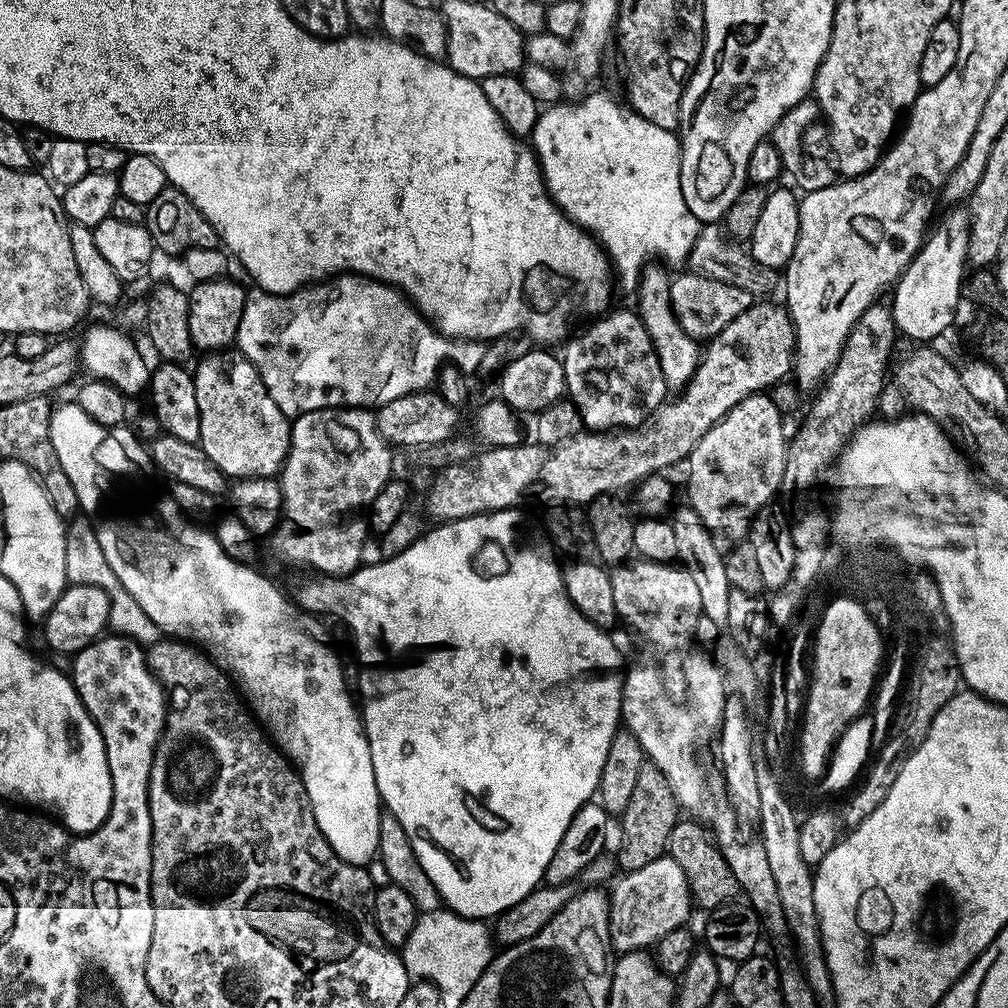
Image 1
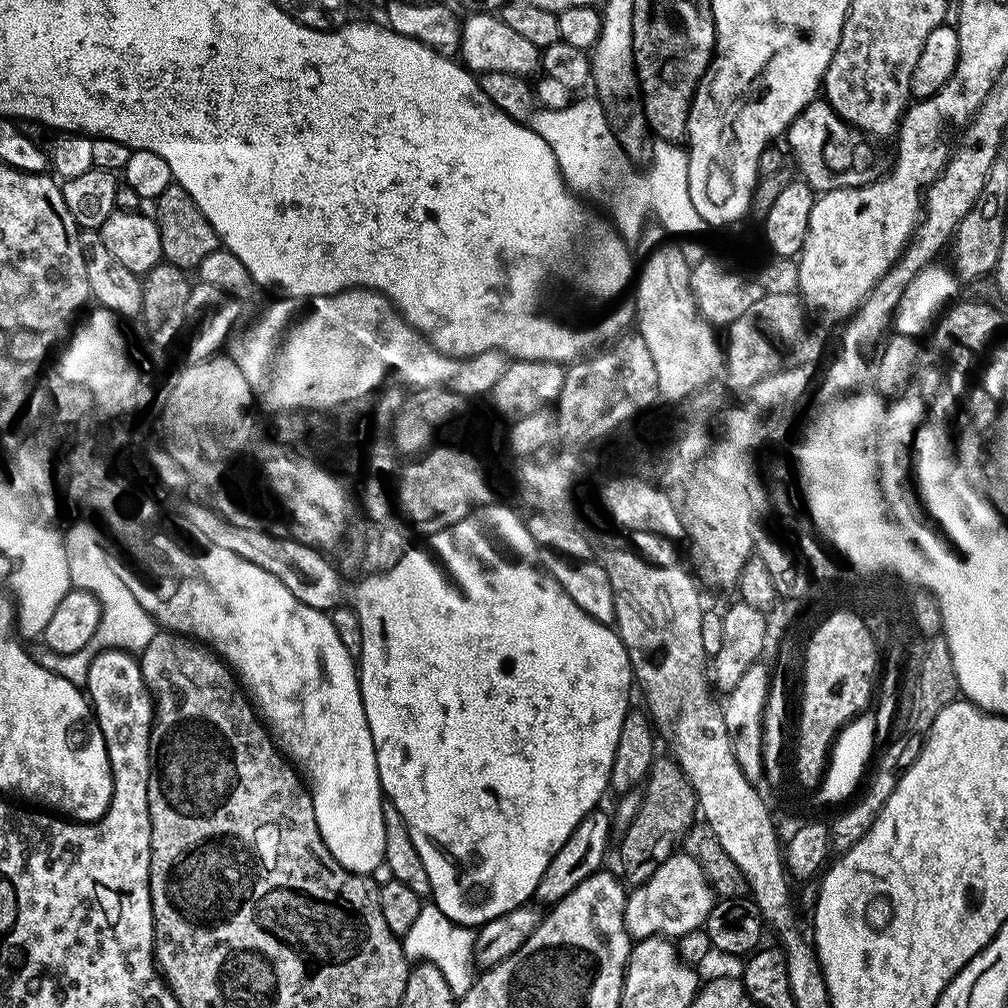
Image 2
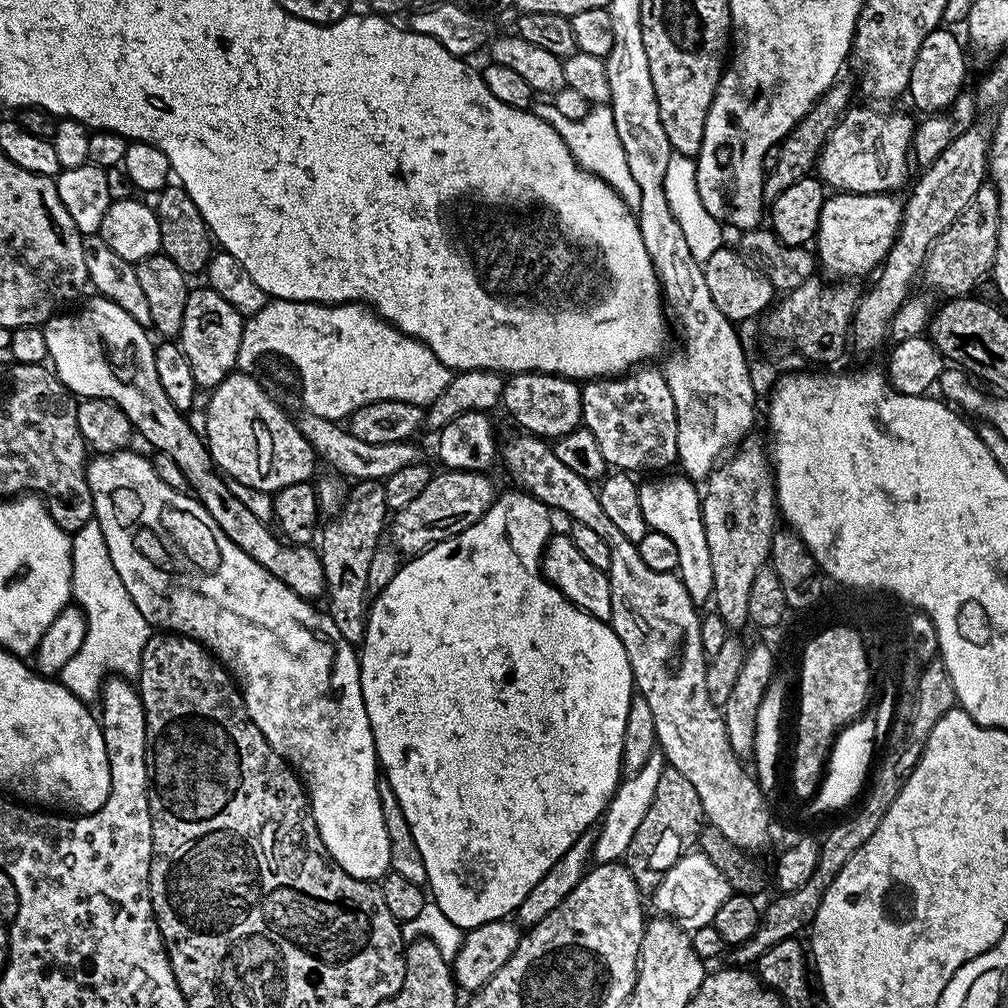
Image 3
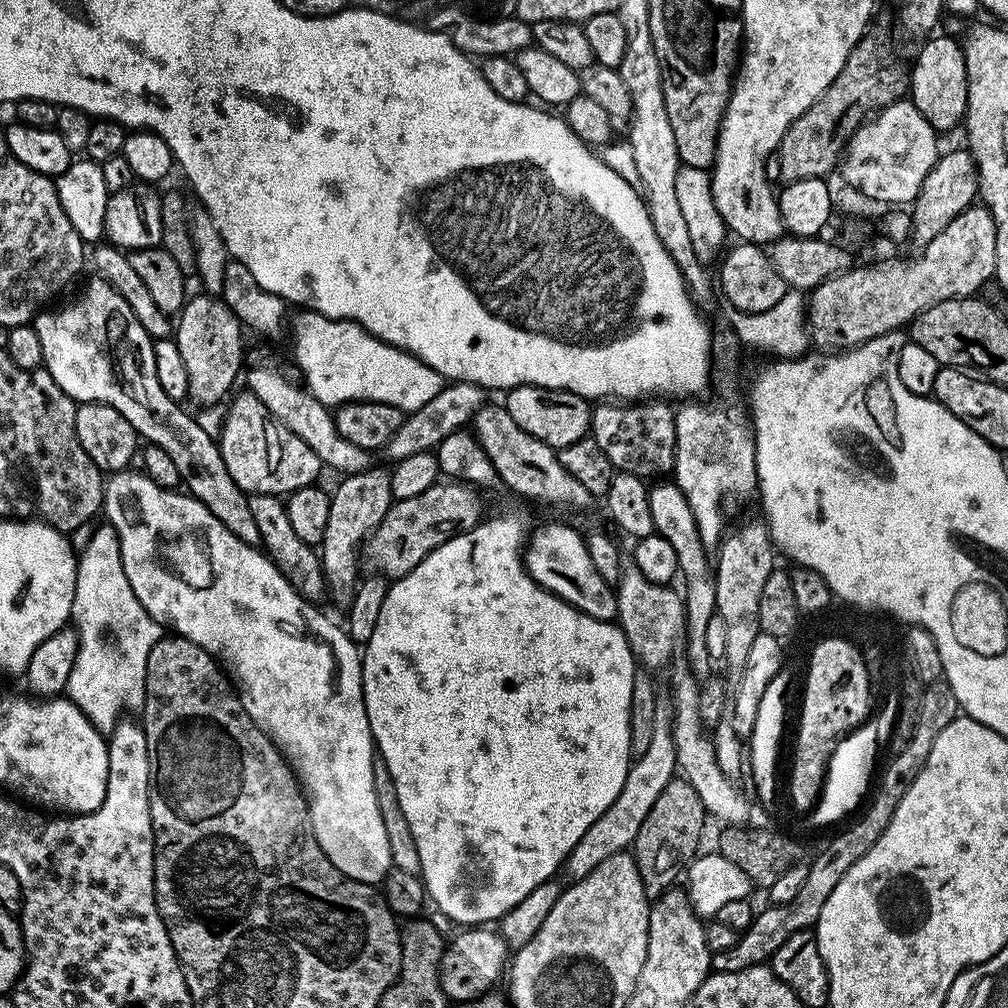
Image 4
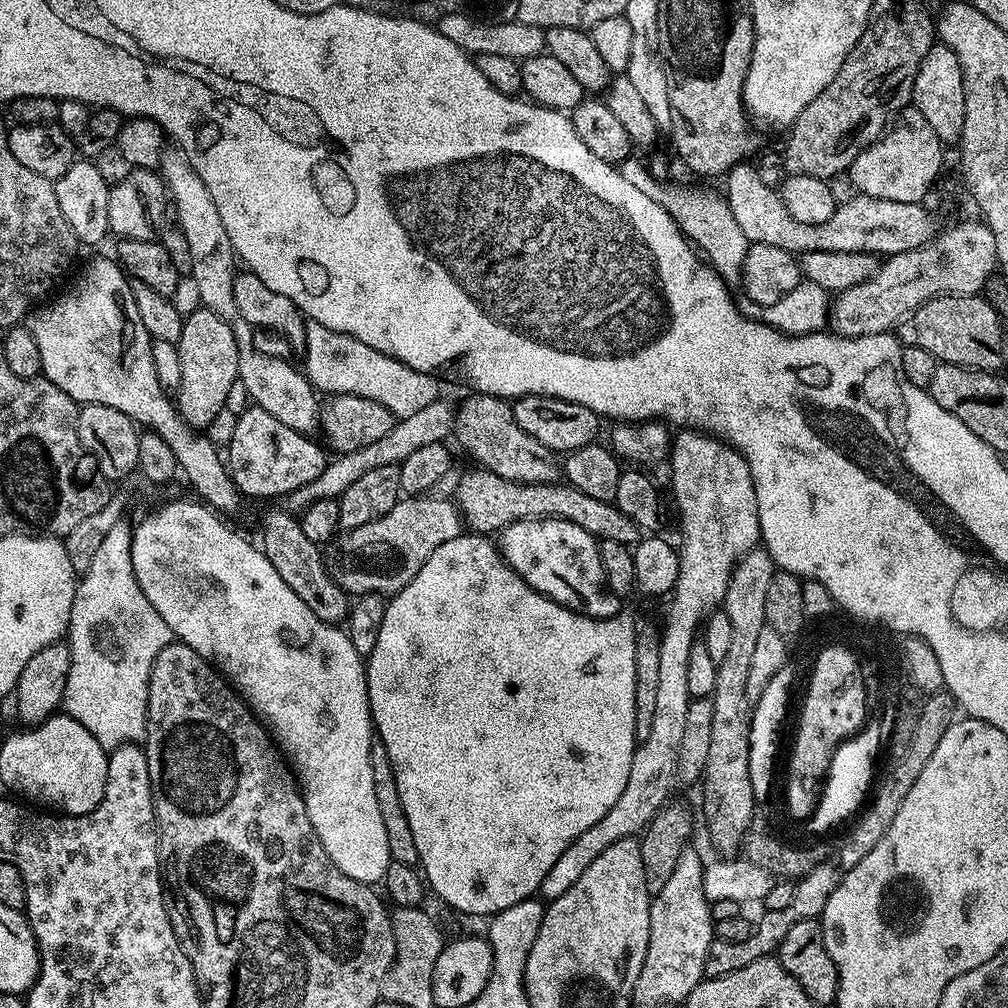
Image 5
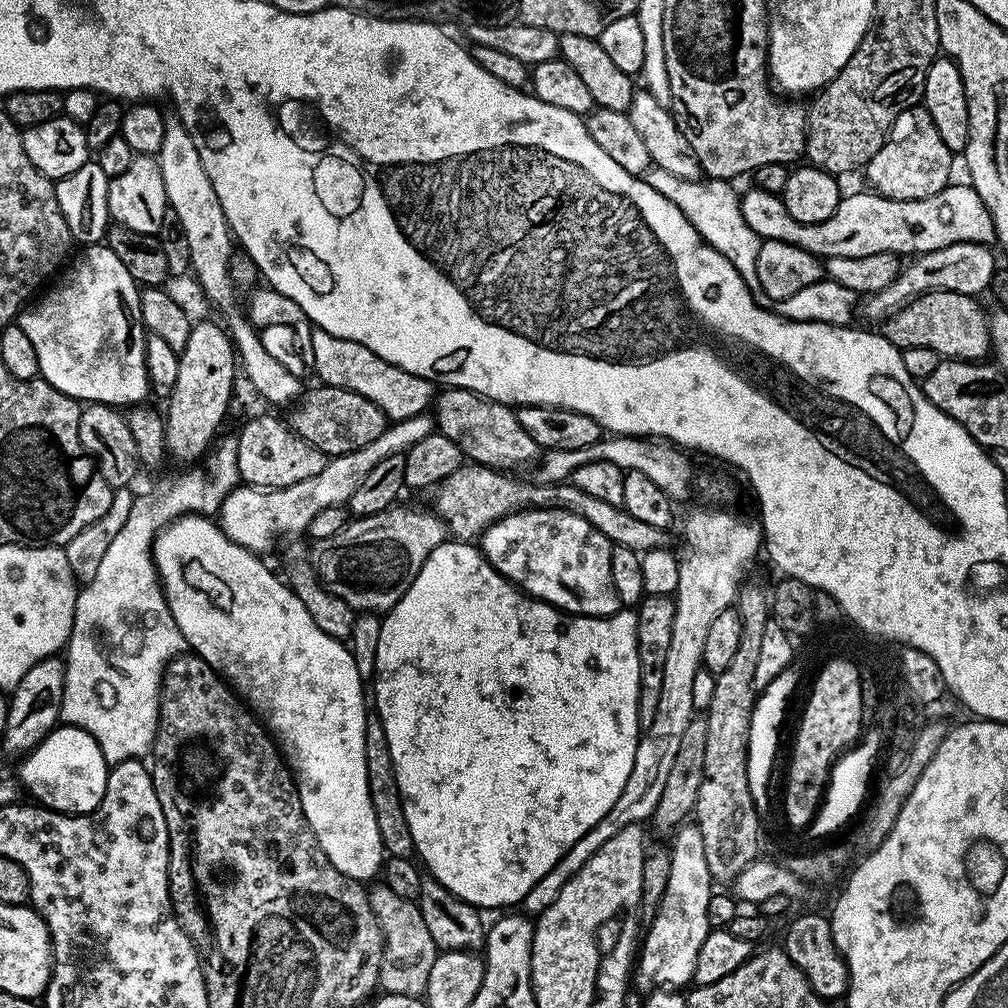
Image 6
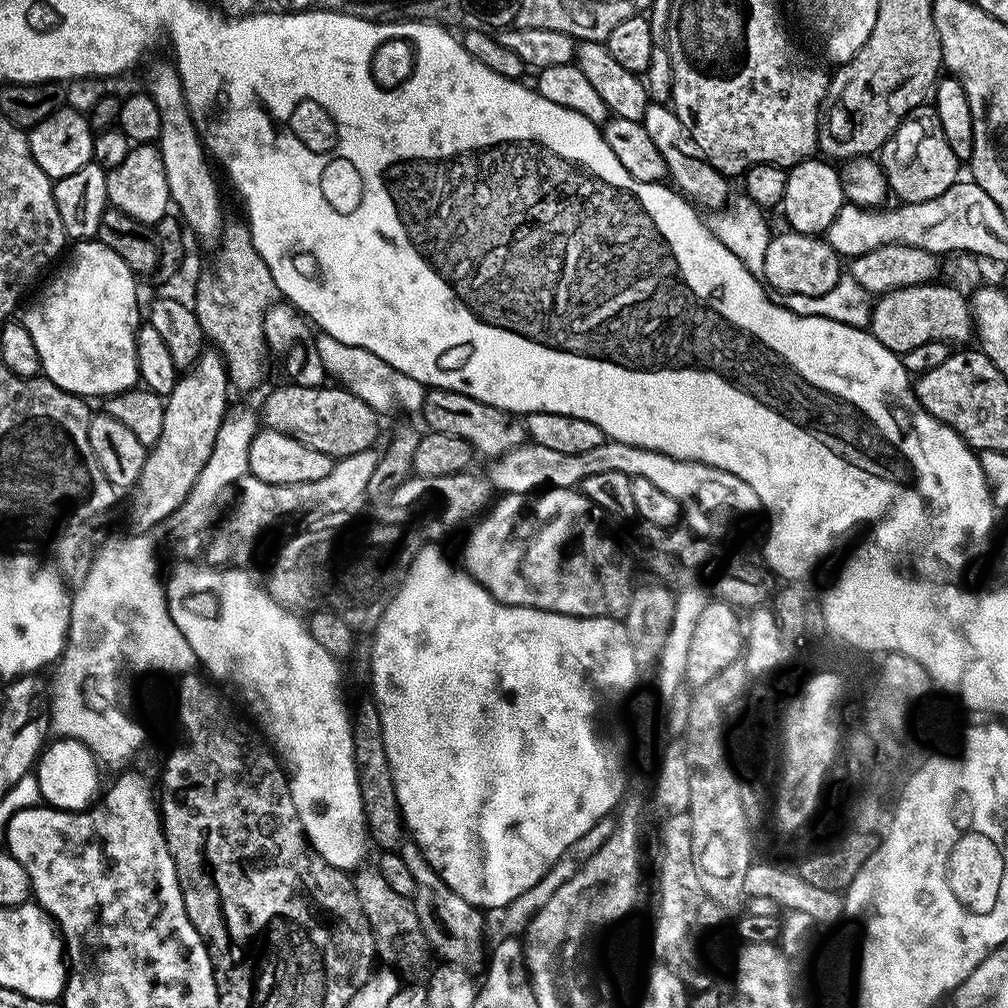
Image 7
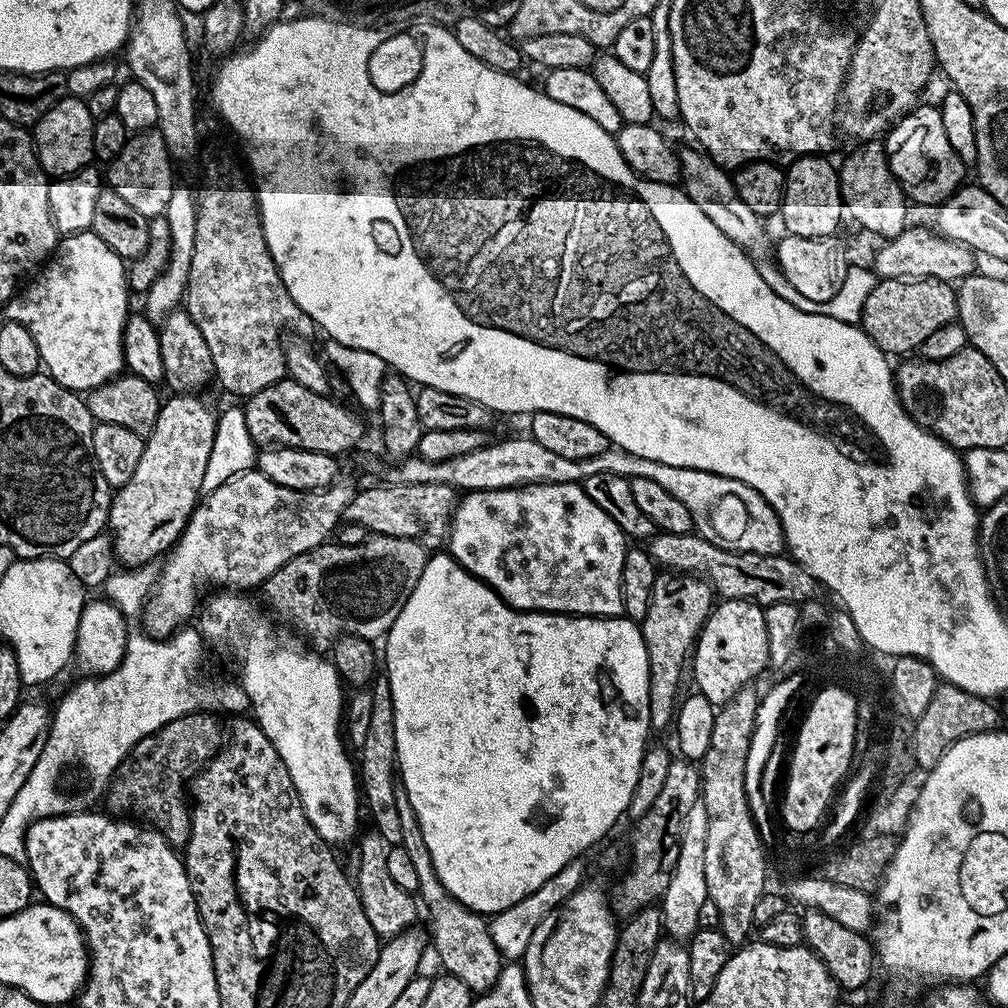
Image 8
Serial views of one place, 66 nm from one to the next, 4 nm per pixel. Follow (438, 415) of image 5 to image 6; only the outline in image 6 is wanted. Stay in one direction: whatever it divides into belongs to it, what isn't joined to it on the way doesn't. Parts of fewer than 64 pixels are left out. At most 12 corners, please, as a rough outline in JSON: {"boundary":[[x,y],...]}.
{"boundary":[[431,415],[389,423],[362,450],[325,459],[285,488],[237,486],[220,529],[265,554],[347,505],[378,462],[432,431]]}

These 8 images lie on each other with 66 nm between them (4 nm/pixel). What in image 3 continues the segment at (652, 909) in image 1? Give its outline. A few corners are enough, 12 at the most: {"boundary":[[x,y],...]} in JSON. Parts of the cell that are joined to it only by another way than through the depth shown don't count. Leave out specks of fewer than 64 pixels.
{"boundary":[[688,850],[650,896],[685,932],[713,923],[732,894],[704,852]]}

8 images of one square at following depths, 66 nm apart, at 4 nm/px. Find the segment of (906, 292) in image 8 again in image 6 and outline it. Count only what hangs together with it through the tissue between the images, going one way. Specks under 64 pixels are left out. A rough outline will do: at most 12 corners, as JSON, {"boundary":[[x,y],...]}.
{"boundary":[[927,292],[883,321],[901,350],[985,359],[992,339],[981,301]]}

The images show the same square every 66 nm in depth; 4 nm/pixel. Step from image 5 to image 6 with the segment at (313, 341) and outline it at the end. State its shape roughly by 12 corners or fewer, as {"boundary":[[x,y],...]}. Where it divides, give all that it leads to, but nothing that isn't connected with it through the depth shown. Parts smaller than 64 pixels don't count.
{"boundary":[[313,327],[319,383],[392,422],[429,411],[433,381]]}

